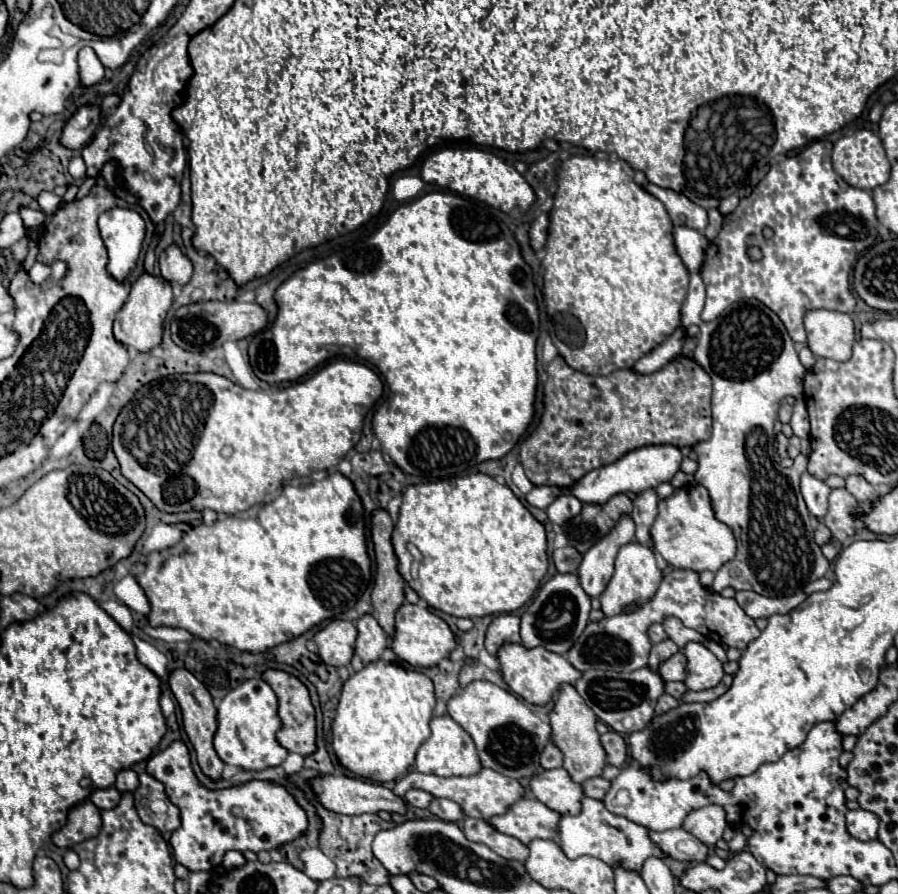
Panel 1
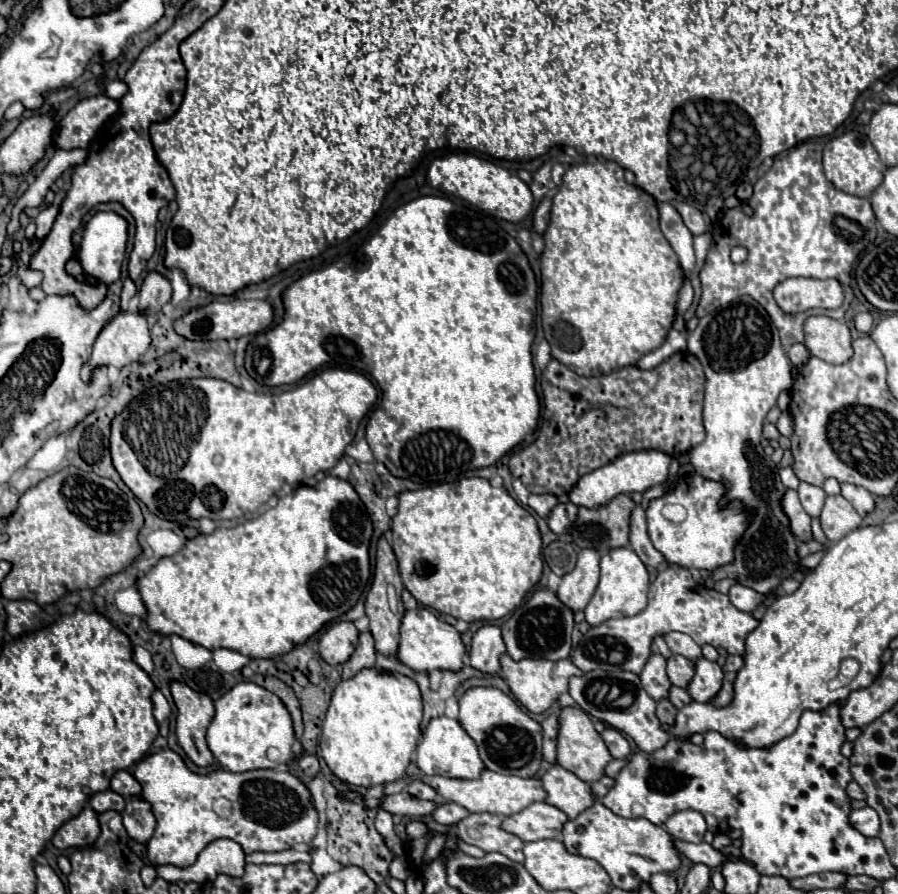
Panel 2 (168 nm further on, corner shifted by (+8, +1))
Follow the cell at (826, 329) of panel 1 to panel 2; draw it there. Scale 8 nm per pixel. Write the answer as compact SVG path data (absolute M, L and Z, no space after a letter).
M829 316L807 318L805 346L813 356L829 364L845 364L853 356L849 328L845 322L833 320Z

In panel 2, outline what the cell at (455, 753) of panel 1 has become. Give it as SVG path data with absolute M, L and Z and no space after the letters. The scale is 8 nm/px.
M439 716L433 718L427 728L425 734L421 738L421 744L417 746L417 758L415 758L417 766L429 774L429 776L445 776L445 778L479 778L481 772L485 770L483 760L479 758L477 752L477 744L473 742L473 738L463 730L463 726L447 716Z

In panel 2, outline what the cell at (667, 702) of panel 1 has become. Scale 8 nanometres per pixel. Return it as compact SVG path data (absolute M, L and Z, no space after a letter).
M663 700L663 702L657 704L657 718L661 720L661 724L673 726L675 724L675 716L677 716L677 708L669 700Z

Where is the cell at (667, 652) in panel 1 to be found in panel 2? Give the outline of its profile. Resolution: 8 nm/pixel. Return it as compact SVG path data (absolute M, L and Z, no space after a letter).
M653 654L643 672L641 672L641 684L645 688L645 692L655 700L663 700L669 696L669 690L671 690L671 682L667 678L667 672L665 672L665 658L661 654Z

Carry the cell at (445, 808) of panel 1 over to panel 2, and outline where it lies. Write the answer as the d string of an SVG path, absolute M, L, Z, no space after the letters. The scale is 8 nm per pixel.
M445 802L443 806L439 806L435 812L433 812L433 818L439 822L439 824L445 824L445 826L453 826L457 822L461 822L463 818L469 816L469 810L455 804L455 802Z

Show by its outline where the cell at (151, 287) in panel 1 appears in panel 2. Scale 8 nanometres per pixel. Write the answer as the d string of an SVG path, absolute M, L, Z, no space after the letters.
M119 312L97 336L95 344L93 344L93 354L91 358L83 364L81 368L81 380L85 384L91 382L93 370L99 366L115 366L115 368L123 368L131 362L137 362L149 348L151 338L149 338L149 328L147 328L147 318L143 318L143 314L139 312Z

